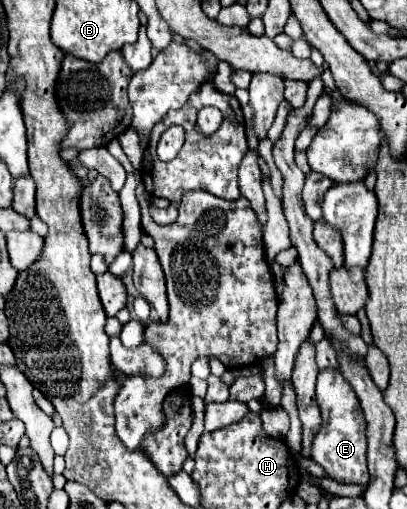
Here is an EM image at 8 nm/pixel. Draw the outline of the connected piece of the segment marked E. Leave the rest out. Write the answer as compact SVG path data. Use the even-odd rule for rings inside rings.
M330 367L320 369L318 381L316 381L316 403L322 413L322 429L312 441L310 457L326 471L328 479L334 479L346 485L350 483L366 485L368 483L366 419L356 393L352 391L350 383L346 383L340 369L330 369Z

